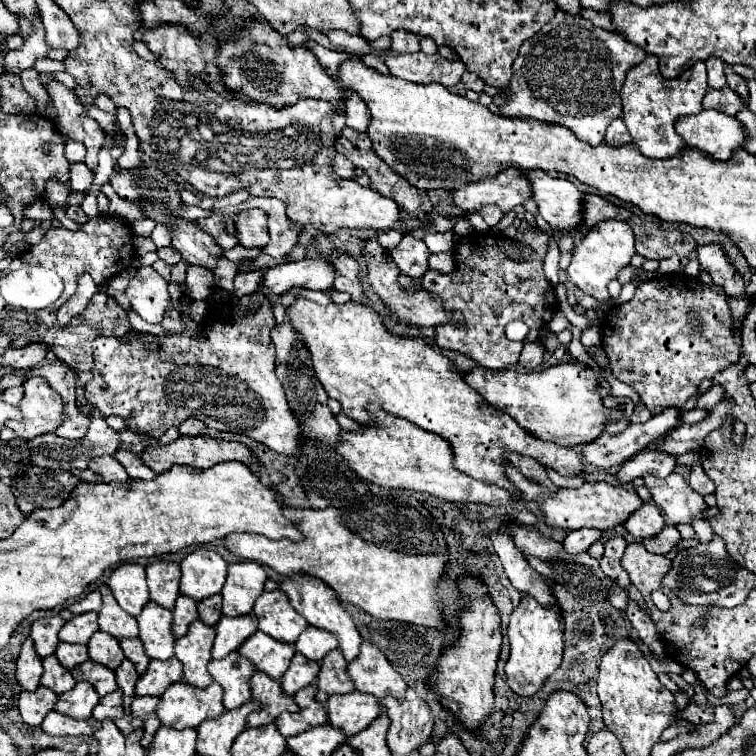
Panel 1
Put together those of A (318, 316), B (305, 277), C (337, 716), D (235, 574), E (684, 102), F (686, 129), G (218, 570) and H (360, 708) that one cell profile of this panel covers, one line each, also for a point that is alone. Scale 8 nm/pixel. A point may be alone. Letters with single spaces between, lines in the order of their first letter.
A
B
C H
D
E
F
G

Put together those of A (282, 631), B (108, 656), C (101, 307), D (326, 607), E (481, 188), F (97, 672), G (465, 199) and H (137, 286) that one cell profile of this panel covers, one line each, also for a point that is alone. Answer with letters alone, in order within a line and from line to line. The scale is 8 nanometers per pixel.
A
B
C
D
E G
F
H

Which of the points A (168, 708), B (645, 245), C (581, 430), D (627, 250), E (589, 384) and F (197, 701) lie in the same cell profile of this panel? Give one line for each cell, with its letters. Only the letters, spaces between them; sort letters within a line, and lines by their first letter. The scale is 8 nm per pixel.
A F
B
C E
D

